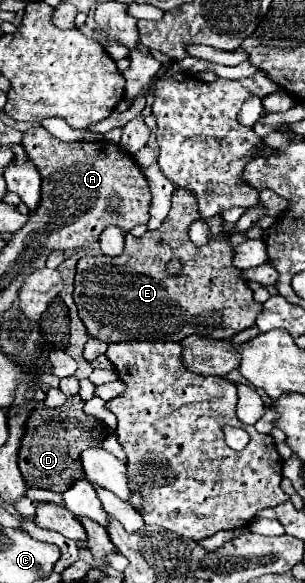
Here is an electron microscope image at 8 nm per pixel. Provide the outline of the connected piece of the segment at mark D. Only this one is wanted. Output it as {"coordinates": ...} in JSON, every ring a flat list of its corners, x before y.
{"coordinates":[[70,396,62,408,40,408,28,418,26,434,18,454,18,466,28,486,64,492,70,488,72,480,82,478,80,452,90,446,100,446,100,440,104,438,102,424,92,416,86,416,82,408,84,402,80,396]]}

